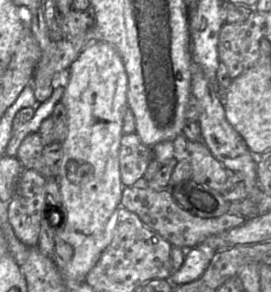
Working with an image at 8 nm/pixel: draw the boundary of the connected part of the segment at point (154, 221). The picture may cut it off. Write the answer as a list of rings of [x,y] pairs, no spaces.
[[[146,185],[124,187],[121,207],[135,213],[147,227],[166,239],[172,247],[176,246],[185,249],[200,245],[210,236],[237,228],[247,220],[242,216],[232,215],[230,213],[216,218],[200,218],[184,210],[175,201],[169,188],[153,190]]]

